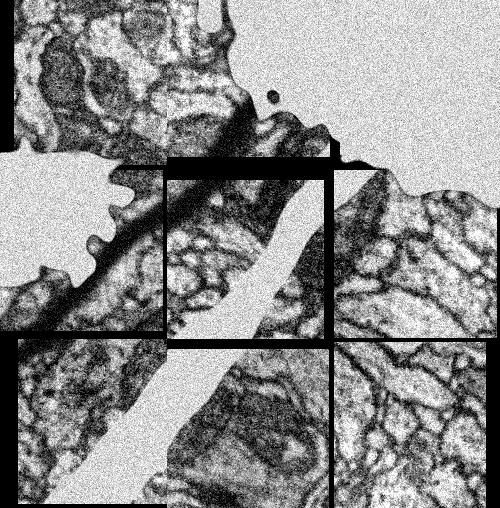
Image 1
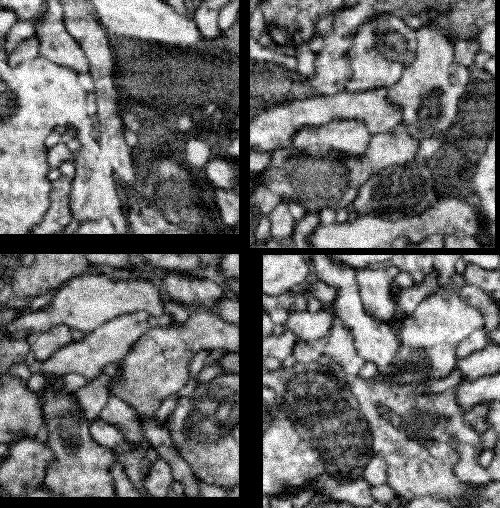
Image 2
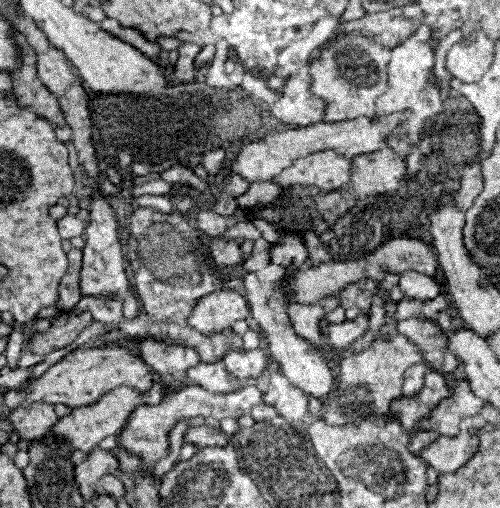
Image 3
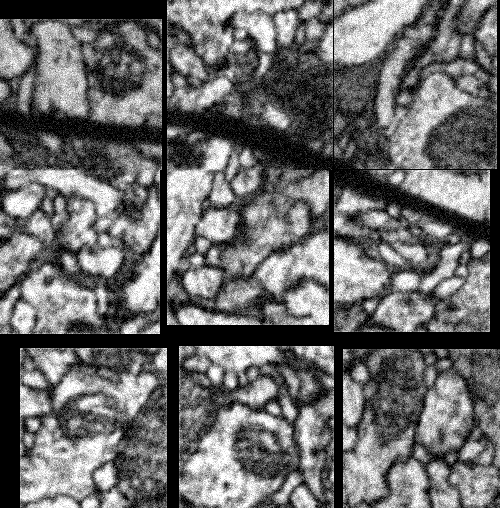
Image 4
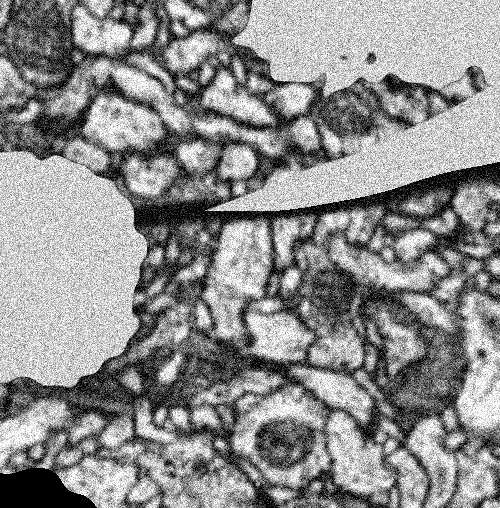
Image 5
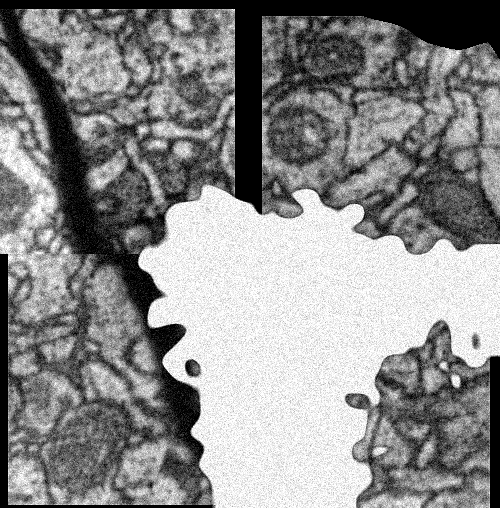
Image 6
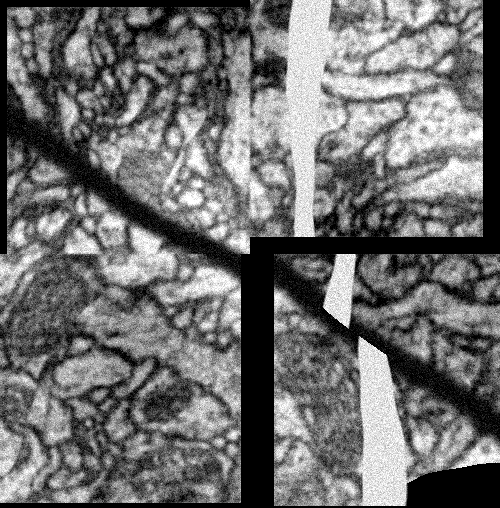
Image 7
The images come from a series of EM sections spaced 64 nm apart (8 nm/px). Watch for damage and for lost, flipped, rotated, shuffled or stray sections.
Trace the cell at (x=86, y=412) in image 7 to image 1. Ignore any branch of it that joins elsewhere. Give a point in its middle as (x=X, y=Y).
(x=388, y=459)

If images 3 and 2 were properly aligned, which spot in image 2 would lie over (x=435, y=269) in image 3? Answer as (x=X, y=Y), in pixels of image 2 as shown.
(x=481, y=228)

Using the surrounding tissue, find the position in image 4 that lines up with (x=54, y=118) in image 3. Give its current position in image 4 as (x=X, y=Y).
(x=410, y=89)

